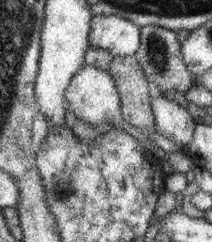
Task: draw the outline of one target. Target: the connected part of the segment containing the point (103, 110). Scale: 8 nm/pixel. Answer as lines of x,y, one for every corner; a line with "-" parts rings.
84,65
73,76
65,98
69,111
93,125
117,126
124,120
118,88
111,73
104,69

